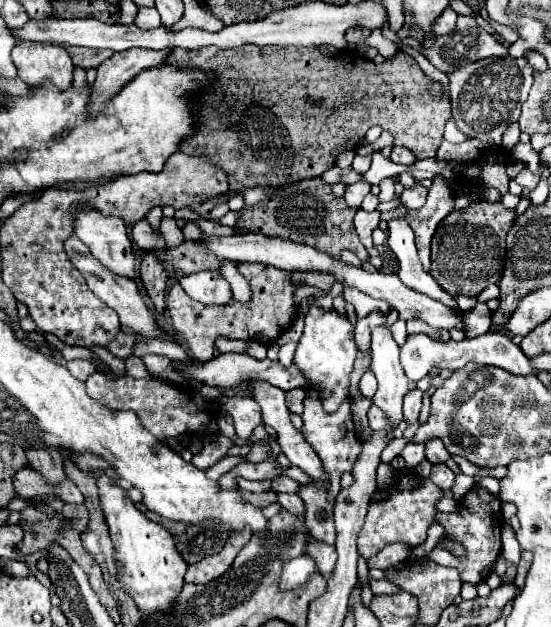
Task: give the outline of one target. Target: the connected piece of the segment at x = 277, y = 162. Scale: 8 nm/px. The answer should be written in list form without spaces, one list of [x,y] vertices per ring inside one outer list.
[[[206,46],[198,50],[174,48],[164,64],[176,68],[198,68],[210,76],[208,86],[198,88],[190,98],[194,134],[180,142],[182,152],[204,154],[214,164],[226,170],[232,178],[232,190],[252,188],[252,186],[284,186],[290,182],[300,182],[306,178],[318,178],[324,170],[334,166],[334,160],[344,150],[354,150],[362,140],[368,128],[382,126],[394,134],[394,146],[410,148],[418,160],[434,158],[442,142],[446,118],[450,118],[450,100],[444,94],[440,100],[432,98],[428,92],[430,80],[420,70],[418,62],[398,50],[392,58],[386,58],[382,64],[362,58],[356,50],[342,50],[334,58],[320,56],[316,48],[298,50],[292,48],[292,54],[284,48],[216,48]]]

